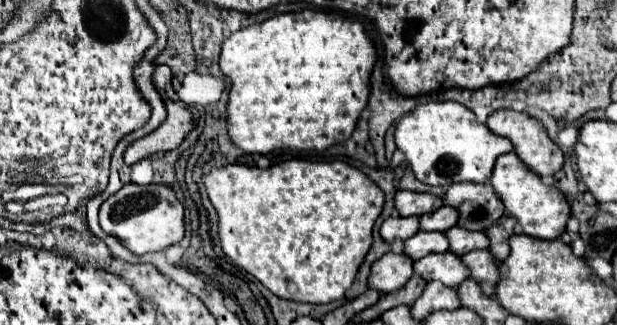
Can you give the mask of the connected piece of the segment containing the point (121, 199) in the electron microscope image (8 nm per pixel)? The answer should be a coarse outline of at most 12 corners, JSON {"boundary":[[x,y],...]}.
{"boundary":[[128,183],[100,205],[100,227],[136,255],[184,237],[166,185]]}

